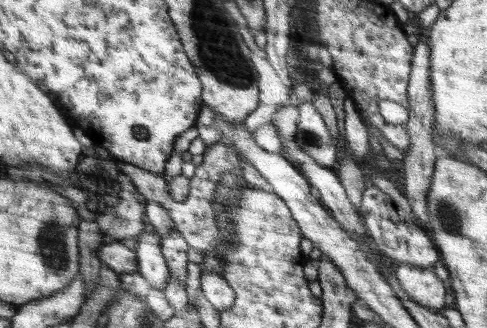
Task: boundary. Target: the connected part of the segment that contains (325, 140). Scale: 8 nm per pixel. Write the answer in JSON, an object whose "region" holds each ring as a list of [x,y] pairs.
{"region":[[[312,102],[297,105],[299,127],[296,144],[319,165],[331,167],[336,161],[337,141],[322,114]]]}

